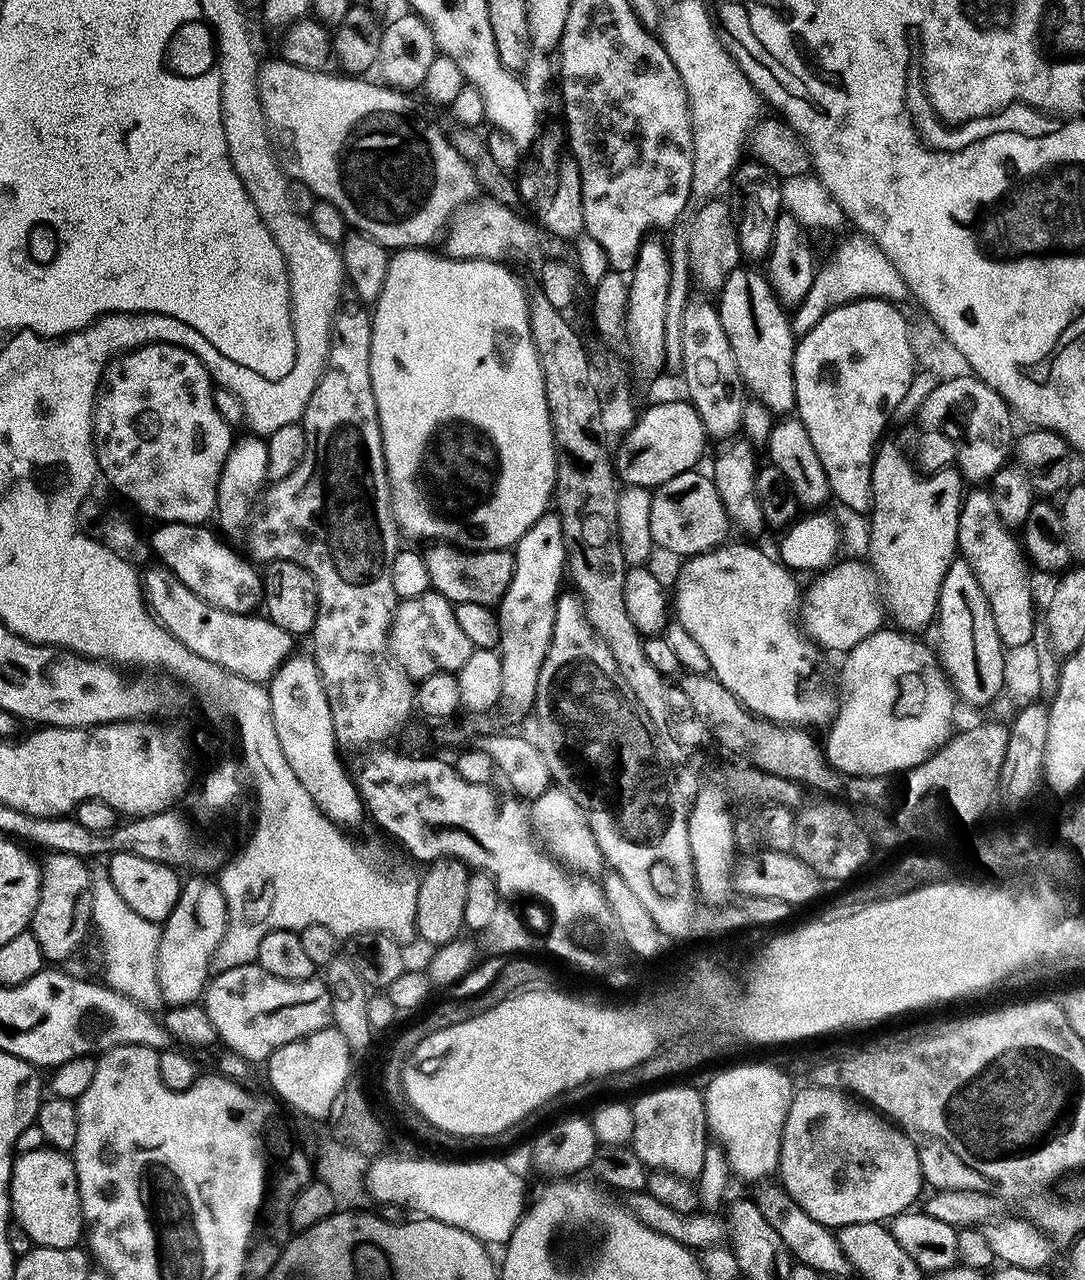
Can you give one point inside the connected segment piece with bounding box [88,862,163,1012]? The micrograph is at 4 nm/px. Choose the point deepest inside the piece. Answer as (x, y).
(130, 943)

